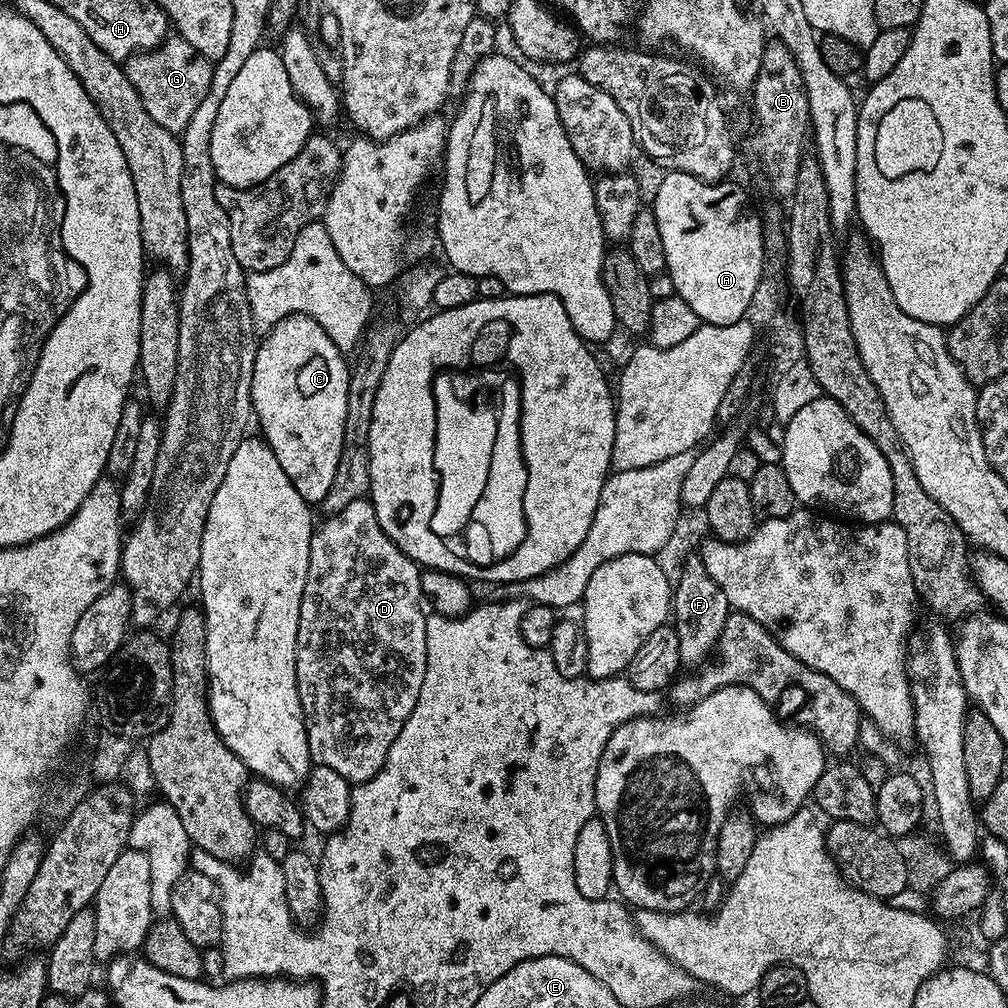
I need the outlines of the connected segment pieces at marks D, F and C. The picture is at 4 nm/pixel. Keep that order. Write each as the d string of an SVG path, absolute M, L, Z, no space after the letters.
M371 499L355 500L346 504L341 512L331 513L324 525L317 527L312 534L312 549L310 550L310 570L306 590L302 598L300 611L300 629L298 630L298 650L296 651L296 681L300 705L304 711L304 725L308 731L308 755L313 765L324 764L330 770L338 770L342 778L353 785L365 784L374 774L382 770L386 758L390 754L390 746L394 746L394 738L404 728L404 723L410 718L414 706L418 702L418 694L422 690L422 682L426 678L427 648L426 648L426 612L420 609L422 593L420 578L422 569L419 564L409 558L390 537L382 530L376 517L376 511Z
M690 555L679 582L674 586L672 611L674 627L679 635L679 660L685 669L697 669L711 659L731 608L726 594L722 593L722 588L710 578L699 555Z
M295 312L288 316L282 322L278 322L266 335L259 341L256 350L256 361L252 371L252 411L255 419L260 420L259 431L263 439L268 441L268 445L274 450L274 458L278 458L278 466L286 470L286 478L302 494L302 498L310 506L319 505L326 498L326 490L330 490L330 482L334 482L334 470L338 470L338 458L342 458L342 442L344 441L344 431L346 430L346 394L348 393L348 374L350 364L345 353L326 334L326 330L314 318L307 316L305 312Z

